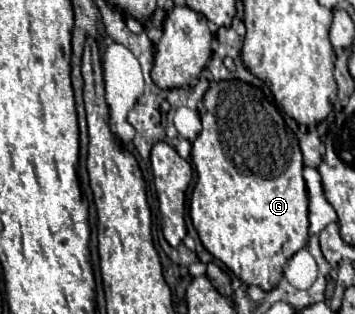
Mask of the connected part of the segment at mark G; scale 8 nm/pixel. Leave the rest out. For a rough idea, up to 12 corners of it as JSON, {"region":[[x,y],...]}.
{"region":[[212,82],[192,144],[202,246],[270,292],[308,244],[282,112]]}

